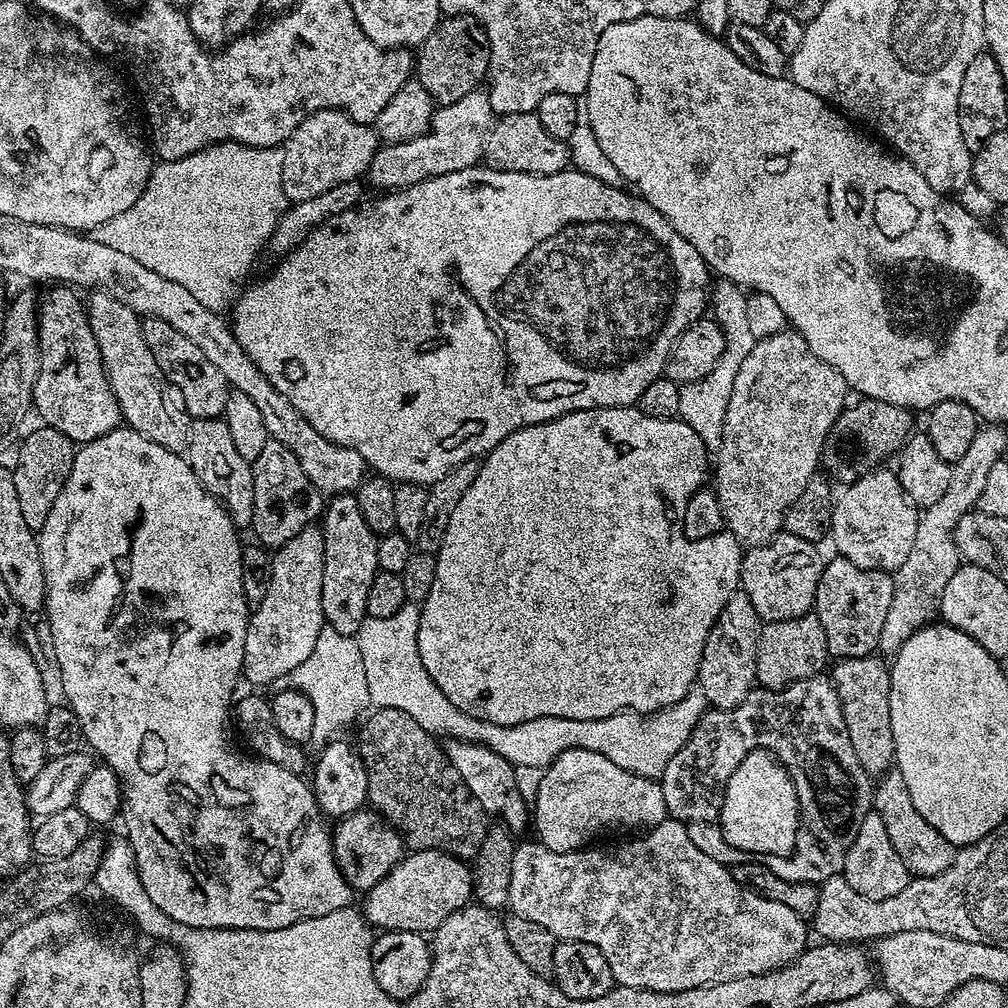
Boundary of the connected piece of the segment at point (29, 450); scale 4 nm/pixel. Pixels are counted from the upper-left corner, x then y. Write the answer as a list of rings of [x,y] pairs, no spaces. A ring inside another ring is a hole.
[[[39,426],[28,437],[18,444],[20,453],[16,456],[16,464],[12,468],[14,487],[18,490],[18,502],[22,506],[22,519],[34,533],[40,533],[46,526],[46,518],[58,498],[62,494],[62,486],[72,469],[76,457],[77,445],[73,444],[66,434],[47,426]],[[24,440],[24,441],[23,441]]]

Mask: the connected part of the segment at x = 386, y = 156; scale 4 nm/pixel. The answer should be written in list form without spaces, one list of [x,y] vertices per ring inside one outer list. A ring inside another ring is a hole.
[[[477,90],[458,98],[458,102],[437,107],[432,113],[432,127],[418,138],[384,144],[373,156],[366,173],[369,185],[380,190],[409,188],[432,176],[454,174],[454,170],[475,168],[484,155],[484,143],[492,130],[494,113],[487,91]],[[369,180],[369,181],[368,181]]]

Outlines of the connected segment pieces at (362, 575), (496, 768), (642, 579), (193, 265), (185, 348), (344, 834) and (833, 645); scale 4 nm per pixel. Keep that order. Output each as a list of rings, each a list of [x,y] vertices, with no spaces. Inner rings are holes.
[[[355,495],[333,496],[322,509],[322,527],[324,530],[324,561],[322,562],[322,614],[324,623],[329,628],[338,630],[338,634],[355,636],[362,626],[366,610],[366,597],[370,595],[370,582],[374,582],[378,566],[378,537],[366,526],[366,518],[362,518],[362,510],[358,510]]]
[[[449,739],[446,744],[446,755],[454,770],[458,770],[460,780],[468,787],[472,797],[482,806],[482,810],[489,817],[497,816],[499,823],[513,834],[519,834],[530,824],[530,804],[524,801],[520,793],[520,784],[516,781],[517,769],[500,754],[494,754],[481,744],[469,740]]]
[[[636,406],[578,410],[554,418],[550,422],[542,422],[534,426],[526,426],[522,430],[514,430],[514,434],[502,438],[502,442],[498,442],[498,446],[494,446],[494,450],[483,457],[478,470],[478,478],[474,478],[474,482],[470,482],[470,490],[466,490],[466,494],[462,494],[462,498],[458,501],[458,506],[454,506],[454,514],[450,514],[450,522],[444,531],[440,551],[435,553],[436,577],[434,578],[434,586],[430,586],[430,594],[426,594],[426,598],[420,604],[420,621],[418,622],[418,654],[422,658],[422,666],[426,666],[426,674],[430,674],[430,678],[434,678],[438,690],[442,690],[442,694],[446,694],[446,698],[450,698],[450,702],[454,702],[454,706],[458,706],[458,710],[470,714],[470,718],[492,722],[498,726],[514,726],[522,722],[530,722],[534,718],[578,718],[579,720],[606,718],[621,710],[649,714],[660,712],[663,708],[669,708],[672,704],[678,703],[697,683],[700,674],[700,659],[702,658],[702,650],[706,646],[706,638],[710,634],[718,614],[722,614],[726,602],[740,588],[742,545],[739,540],[735,538],[688,540],[682,531],[686,502],[690,502],[690,498],[705,487],[707,480],[704,479],[707,476],[709,479],[710,453],[708,447],[704,445],[702,438],[698,438],[698,434],[694,434],[694,430],[690,430],[686,421],[679,418],[674,420],[650,418],[650,414],[640,411],[639,407]]]
[[[221,142],[209,144],[181,160],[157,163],[138,202],[134,202],[130,210],[118,214],[118,218],[110,218],[110,222],[102,222],[102,226],[91,229],[90,234],[105,246],[122,250],[122,254],[142,262],[142,266],[154,270],[154,274],[178,282],[178,286],[198,298],[206,310],[227,313],[238,295],[236,283],[251,270],[256,255],[271,241],[280,215],[289,207],[282,186],[282,162],[279,147],[251,148],[245,144]]]
[[[151,318],[143,321],[144,337],[146,346],[150,346],[150,354],[158,362],[158,366],[170,378],[174,386],[178,386],[182,394],[182,402],[186,402],[186,410],[193,420],[215,420],[223,417],[226,410],[226,398],[230,391],[226,378],[222,378],[222,370],[186,338],[186,334],[178,334],[170,322],[153,320]]]
[[[361,810],[337,819],[331,829],[332,849],[340,873],[357,893],[365,894],[391,870],[406,852],[406,845],[399,832],[385,822],[375,810]]]
[[[845,556],[829,559],[822,570],[822,578],[818,578],[818,594],[814,605],[814,615],[822,622],[822,630],[826,630],[826,646],[829,657],[836,660],[846,658],[862,658],[871,656],[879,649],[882,638],[882,626],[886,622],[886,613],[890,611],[890,598],[894,598],[893,573],[882,570],[866,570],[862,566],[854,566]]]

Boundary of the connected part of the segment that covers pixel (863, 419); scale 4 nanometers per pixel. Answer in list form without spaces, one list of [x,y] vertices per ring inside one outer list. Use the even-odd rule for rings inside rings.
[[[860,398],[857,401],[853,408],[852,405],[845,407],[840,417],[832,423],[822,457],[823,467],[837,481],[840,479],[841,485],[844,486],[855,482],[862,475],[865,466],[879,465],[887,461],[884,460],[887,456],[895,457],[914,431],[913,413],[909,409],[890,406],[890,402],[878,402],[867,398]]]

